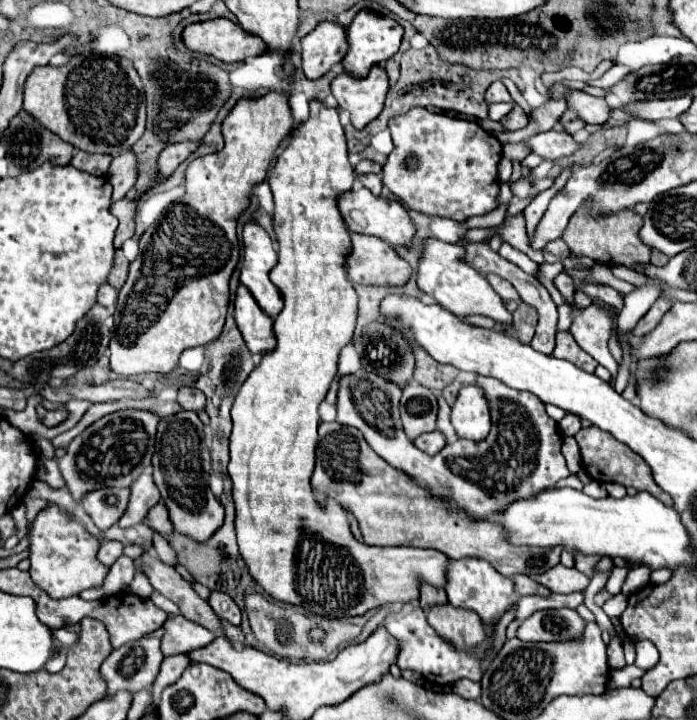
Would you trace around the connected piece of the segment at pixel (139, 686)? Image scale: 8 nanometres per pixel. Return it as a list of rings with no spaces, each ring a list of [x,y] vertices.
[[[141,638],[113,650],[99,668],[107,682],[107,696],[119,690],[127,690],[131,694],[151,690],[161,660],[163,654],[159,650],[159,638]]]

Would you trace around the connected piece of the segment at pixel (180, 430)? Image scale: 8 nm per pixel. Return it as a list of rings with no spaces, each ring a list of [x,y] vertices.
[[[181,410],[167,420],[161,418],[157,428],[157,446],[153,456],[153,480],[169,508],[169,518],[177,532],[205,542],[223,524],[223,506],[209,490],[211,456],[203,444],[203,422],[195,412]]]

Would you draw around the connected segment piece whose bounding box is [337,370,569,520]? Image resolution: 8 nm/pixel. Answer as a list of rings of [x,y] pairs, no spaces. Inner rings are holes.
[[[359,370],[357,374],[341,376],[339,378],[339,392],[337,392],[337,422],[345,426],[353,426],[363,432],[369,446],[391,466],[407,472],[411,478],[417,480],[417,484],[423,484],[427,490],[453,498],[459,510],[465,510],[471,518],[481,520],[487,516],[495,516],[495,512],[503,510],[507,504],[519,498],[529,498],[545,488],[551,488],[557,484],[557,480],[569,476],[569,470],[565,466],[565,458],[561,456],[561,434],[557,428],[557,422],[551,420],[545,414],[543,402],[535,400],[531,392],[515,392],[507,388],[499,380],[491,380],[485,376],[477,376],[475,386],[479,386],[487,398],[493,424],[489,436],[480,442],[467,439],[459,439],[447,444],[439,454],[429,456],[415,448],[415,444],[405,436],[399,420],[399,398],[401,398],[401,386],[389,380],[383,380],[383,376],[375,372]]]

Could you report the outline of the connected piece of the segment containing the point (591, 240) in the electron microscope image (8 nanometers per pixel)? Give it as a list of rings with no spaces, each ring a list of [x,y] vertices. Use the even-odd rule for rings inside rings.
[[[583,204],[583,212],[577,212],[577,216],[569,220],[569,226],[565,228],[561,238],[567,242],[573,254],[581,254],[595,262],[605,262],[611,266],[631,266],[635,262],[649,262],[651,250],[643,246],[643,242],[637,236],[641,226],[643,218],[633,208],[625,208],[623,212],[611,216],[591,216],[591,212],[587,212],[587,204]]]

